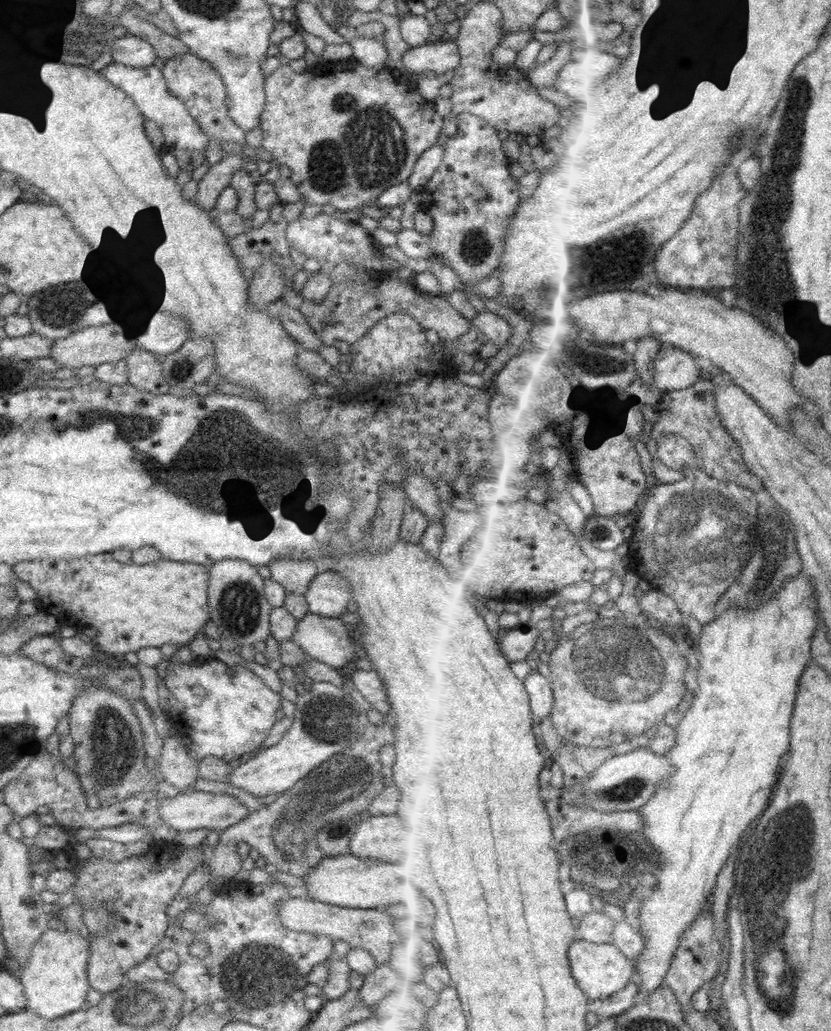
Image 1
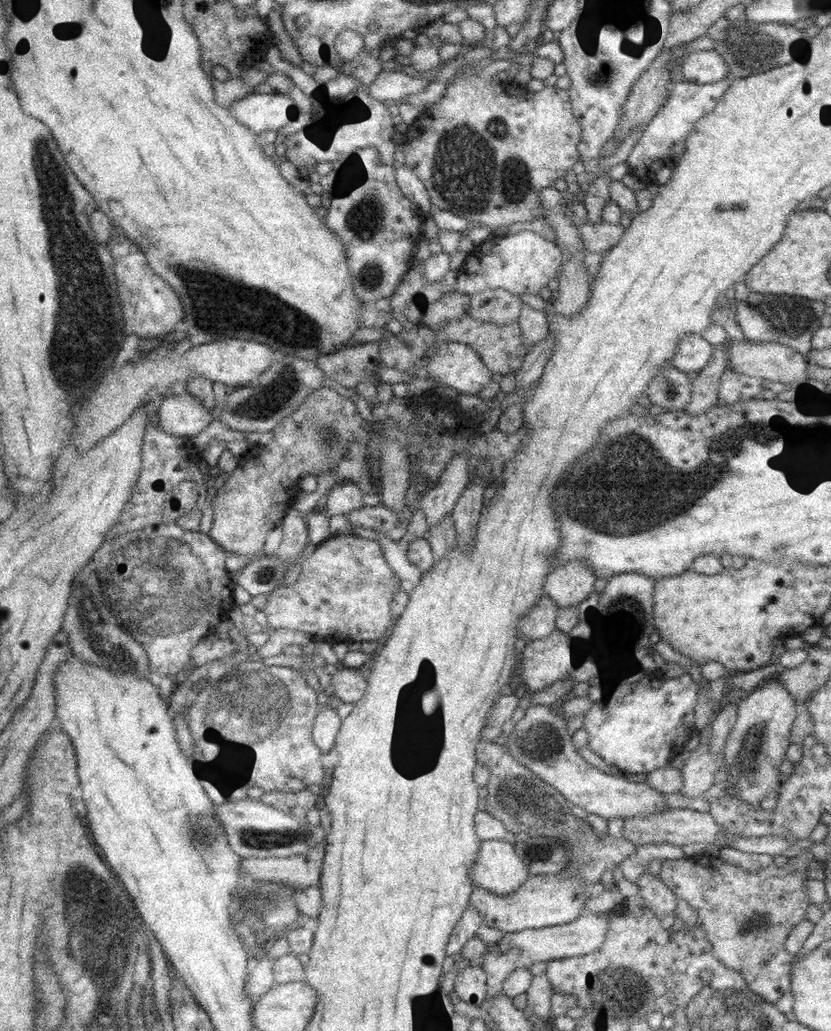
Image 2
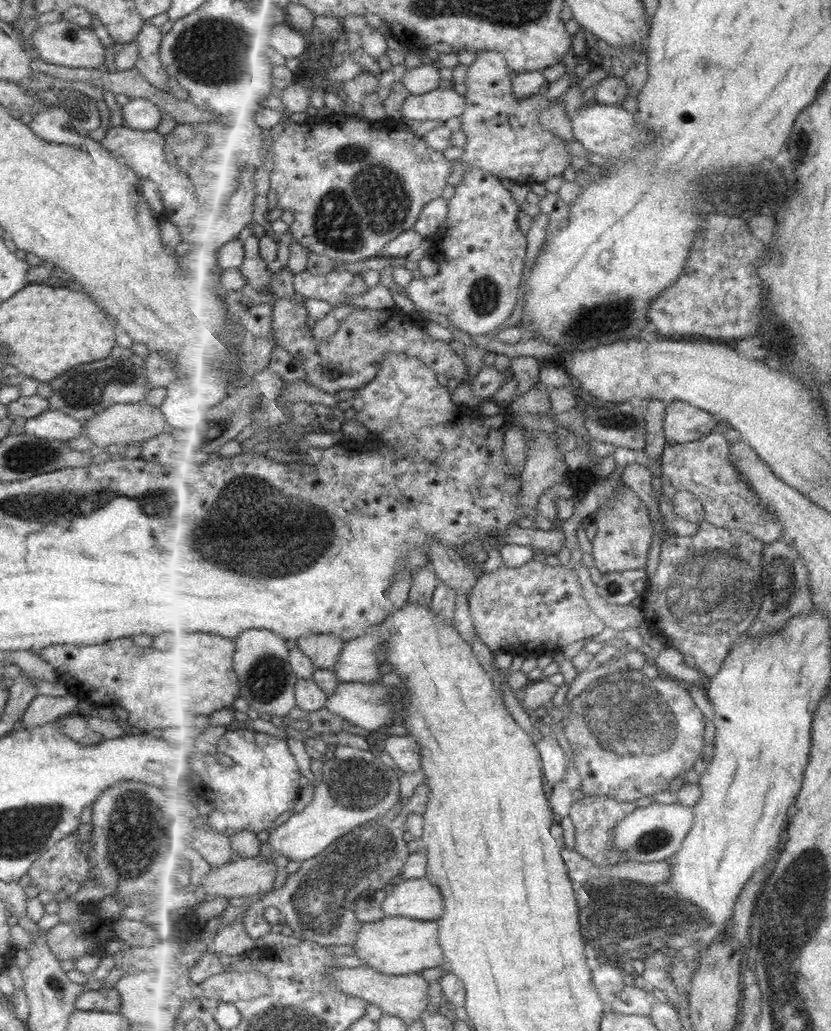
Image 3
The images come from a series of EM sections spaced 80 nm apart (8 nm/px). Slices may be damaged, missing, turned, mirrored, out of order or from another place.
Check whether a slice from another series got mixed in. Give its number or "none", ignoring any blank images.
none

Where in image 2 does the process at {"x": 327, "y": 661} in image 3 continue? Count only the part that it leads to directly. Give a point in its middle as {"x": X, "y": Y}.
{"x": 567, "y": 586}

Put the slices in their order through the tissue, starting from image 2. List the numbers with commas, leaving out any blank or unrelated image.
2, 1, 3

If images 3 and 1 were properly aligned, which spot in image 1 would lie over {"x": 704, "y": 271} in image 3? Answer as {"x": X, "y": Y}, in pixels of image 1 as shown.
{"x": 699, "y": 217}

